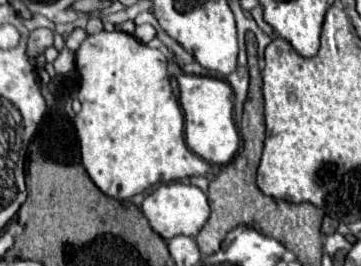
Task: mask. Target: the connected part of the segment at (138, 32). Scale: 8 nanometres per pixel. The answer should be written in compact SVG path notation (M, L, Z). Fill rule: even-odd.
M150 24L138 25L138 27L134 29L134 37L140 39L142 43L148 43L154 35L156 35L156 31L154 31L154 27Z

